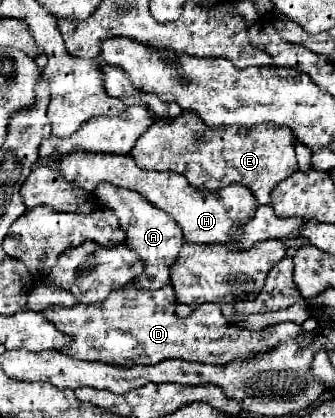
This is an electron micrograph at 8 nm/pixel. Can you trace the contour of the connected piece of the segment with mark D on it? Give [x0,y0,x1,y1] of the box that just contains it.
[42,284,302,366]

